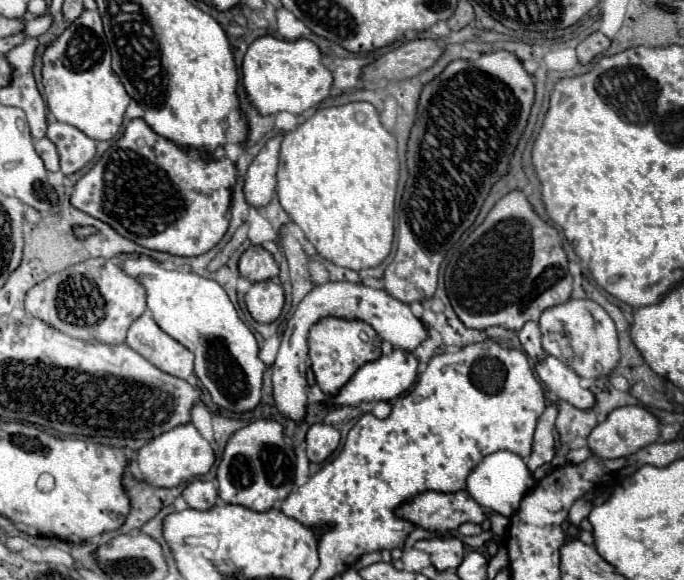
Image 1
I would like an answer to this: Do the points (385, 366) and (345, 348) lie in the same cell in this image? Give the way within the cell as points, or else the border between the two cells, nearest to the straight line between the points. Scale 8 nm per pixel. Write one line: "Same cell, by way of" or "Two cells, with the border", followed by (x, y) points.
Two cells, with the border (328, 397), (336, 396), (362, 365), (378, 360), (378, 357), (382, 355)

